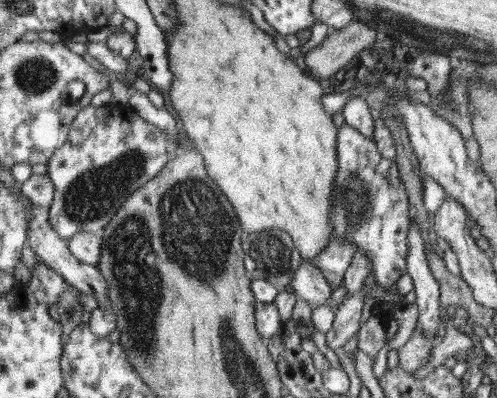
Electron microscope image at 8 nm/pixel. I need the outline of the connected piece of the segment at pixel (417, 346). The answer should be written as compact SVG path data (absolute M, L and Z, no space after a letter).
M415 329L411 339L407 341L407 344L398 349L398 367L409 373L422 369L422 367L426 365L432 349L436 345L437 340L435 338L429 340Z

